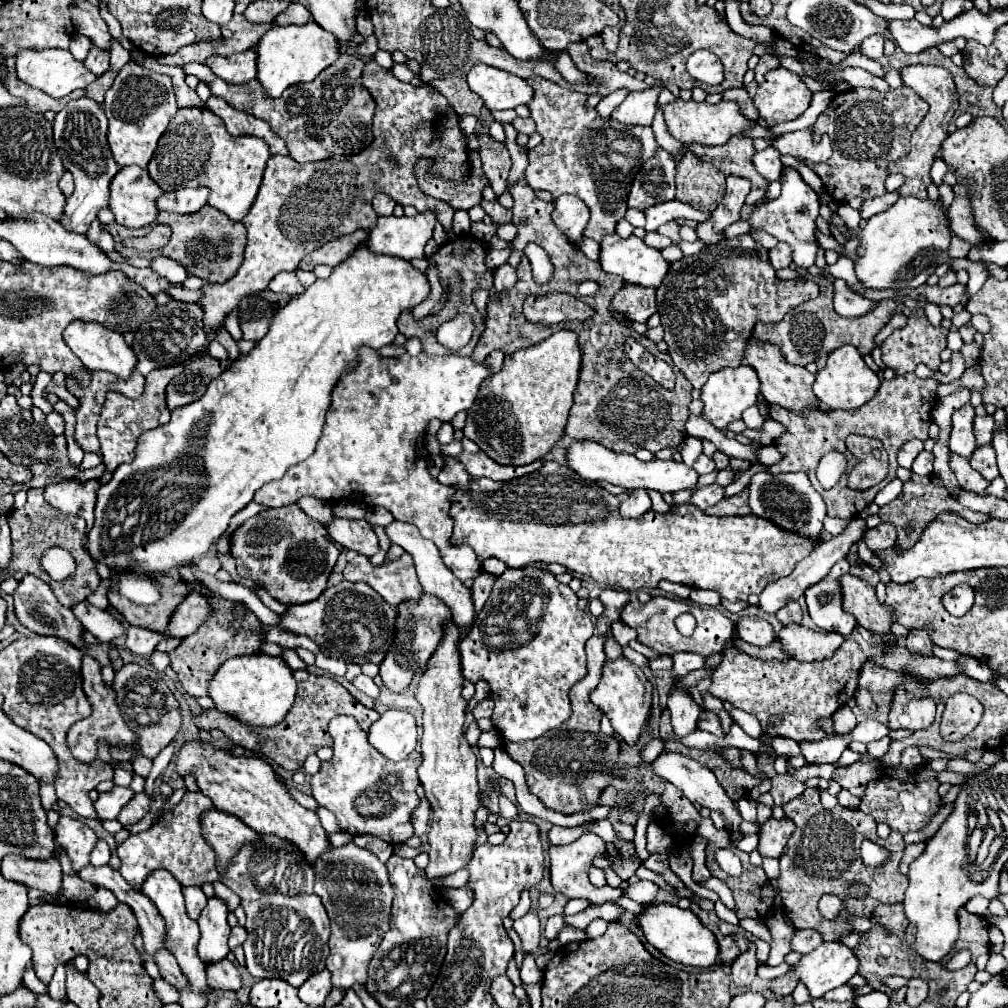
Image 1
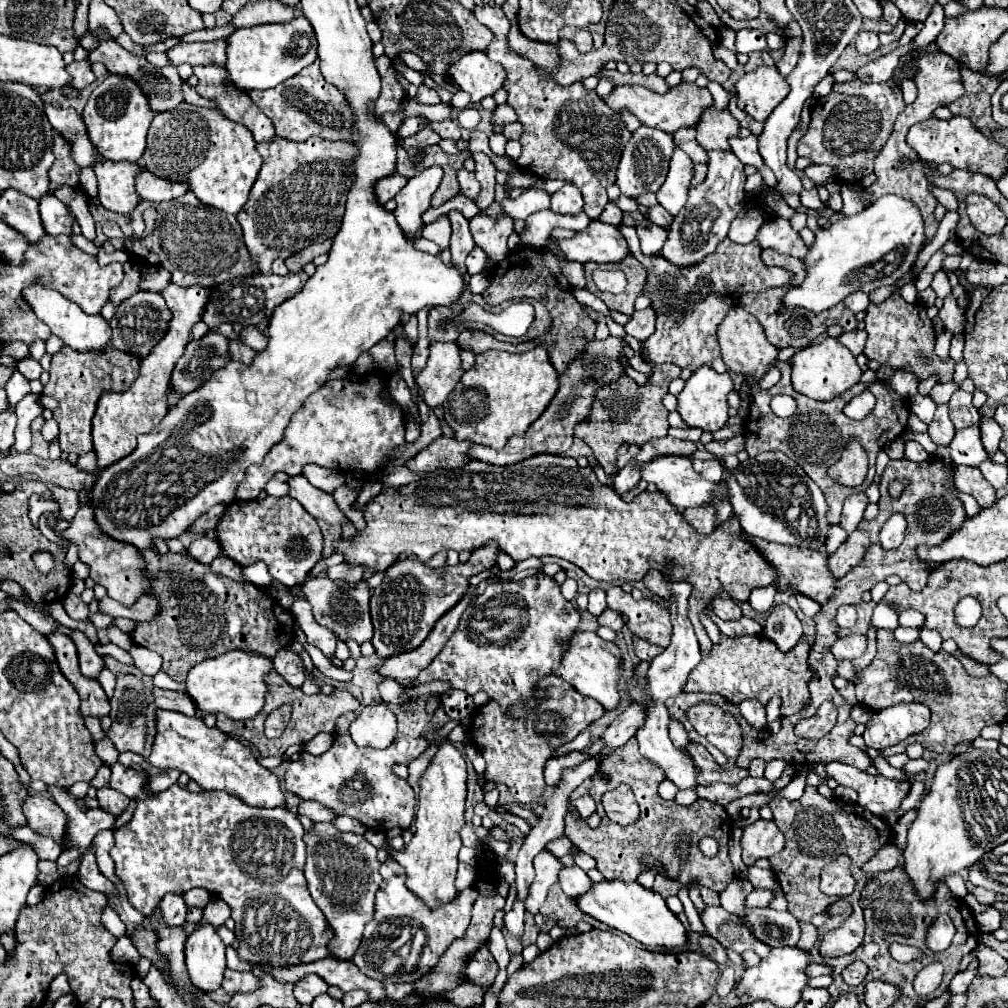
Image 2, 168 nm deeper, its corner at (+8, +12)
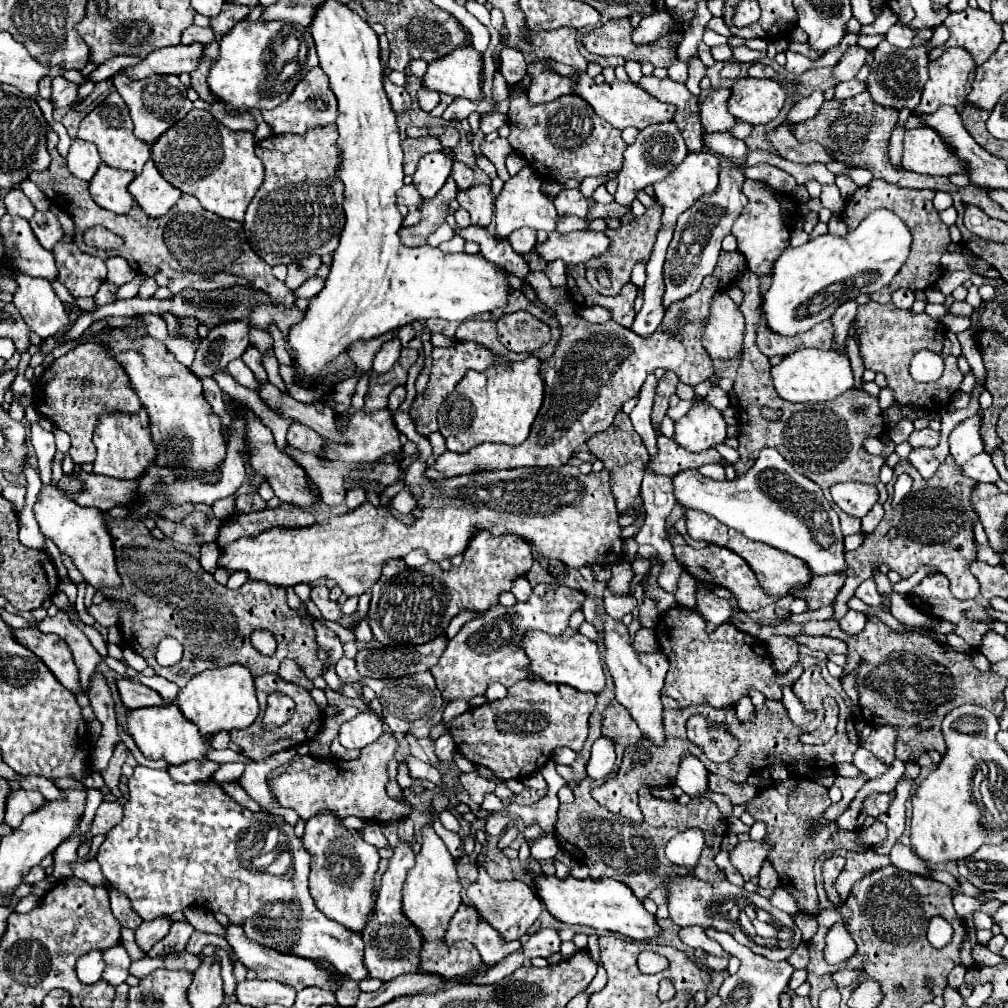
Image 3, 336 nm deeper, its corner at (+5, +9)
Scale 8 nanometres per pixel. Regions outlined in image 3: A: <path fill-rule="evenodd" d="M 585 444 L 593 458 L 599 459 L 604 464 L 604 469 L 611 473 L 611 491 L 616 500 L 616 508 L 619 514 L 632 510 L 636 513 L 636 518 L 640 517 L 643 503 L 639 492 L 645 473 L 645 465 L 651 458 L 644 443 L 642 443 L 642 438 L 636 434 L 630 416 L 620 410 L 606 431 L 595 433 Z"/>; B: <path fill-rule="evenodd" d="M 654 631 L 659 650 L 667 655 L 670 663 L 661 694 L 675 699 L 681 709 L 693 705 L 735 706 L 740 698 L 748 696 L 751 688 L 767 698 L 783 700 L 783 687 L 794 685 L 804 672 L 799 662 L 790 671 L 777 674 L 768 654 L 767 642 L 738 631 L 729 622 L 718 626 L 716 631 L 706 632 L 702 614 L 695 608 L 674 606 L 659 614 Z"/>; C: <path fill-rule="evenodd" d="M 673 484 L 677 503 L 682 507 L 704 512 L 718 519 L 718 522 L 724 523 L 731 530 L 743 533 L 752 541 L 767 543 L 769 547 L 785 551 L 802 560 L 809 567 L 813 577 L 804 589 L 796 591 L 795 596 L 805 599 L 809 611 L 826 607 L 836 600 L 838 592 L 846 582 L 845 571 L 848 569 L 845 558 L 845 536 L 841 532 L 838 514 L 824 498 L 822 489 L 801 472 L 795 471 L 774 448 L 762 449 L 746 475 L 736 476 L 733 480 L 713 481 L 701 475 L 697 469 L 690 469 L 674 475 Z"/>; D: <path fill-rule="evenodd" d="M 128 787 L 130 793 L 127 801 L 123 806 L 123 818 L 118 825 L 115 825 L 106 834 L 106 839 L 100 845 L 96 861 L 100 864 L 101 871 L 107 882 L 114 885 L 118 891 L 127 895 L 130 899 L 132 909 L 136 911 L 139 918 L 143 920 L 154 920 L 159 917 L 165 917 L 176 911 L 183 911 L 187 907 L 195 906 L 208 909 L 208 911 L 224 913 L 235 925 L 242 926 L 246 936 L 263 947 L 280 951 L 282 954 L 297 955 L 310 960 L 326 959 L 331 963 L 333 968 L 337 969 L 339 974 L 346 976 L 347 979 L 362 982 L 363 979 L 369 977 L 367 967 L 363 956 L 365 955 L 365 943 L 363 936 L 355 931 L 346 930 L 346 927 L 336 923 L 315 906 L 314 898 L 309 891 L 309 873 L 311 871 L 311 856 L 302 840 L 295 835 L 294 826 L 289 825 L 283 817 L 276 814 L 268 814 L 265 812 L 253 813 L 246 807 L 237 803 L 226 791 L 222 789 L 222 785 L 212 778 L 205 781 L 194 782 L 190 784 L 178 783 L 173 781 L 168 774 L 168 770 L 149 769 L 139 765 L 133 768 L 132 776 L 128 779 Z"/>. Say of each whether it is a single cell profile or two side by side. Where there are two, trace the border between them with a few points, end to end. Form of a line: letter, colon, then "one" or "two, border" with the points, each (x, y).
A: one
B: one
C: two, border (844, 574), (831, 573), (813, 576)
D: one

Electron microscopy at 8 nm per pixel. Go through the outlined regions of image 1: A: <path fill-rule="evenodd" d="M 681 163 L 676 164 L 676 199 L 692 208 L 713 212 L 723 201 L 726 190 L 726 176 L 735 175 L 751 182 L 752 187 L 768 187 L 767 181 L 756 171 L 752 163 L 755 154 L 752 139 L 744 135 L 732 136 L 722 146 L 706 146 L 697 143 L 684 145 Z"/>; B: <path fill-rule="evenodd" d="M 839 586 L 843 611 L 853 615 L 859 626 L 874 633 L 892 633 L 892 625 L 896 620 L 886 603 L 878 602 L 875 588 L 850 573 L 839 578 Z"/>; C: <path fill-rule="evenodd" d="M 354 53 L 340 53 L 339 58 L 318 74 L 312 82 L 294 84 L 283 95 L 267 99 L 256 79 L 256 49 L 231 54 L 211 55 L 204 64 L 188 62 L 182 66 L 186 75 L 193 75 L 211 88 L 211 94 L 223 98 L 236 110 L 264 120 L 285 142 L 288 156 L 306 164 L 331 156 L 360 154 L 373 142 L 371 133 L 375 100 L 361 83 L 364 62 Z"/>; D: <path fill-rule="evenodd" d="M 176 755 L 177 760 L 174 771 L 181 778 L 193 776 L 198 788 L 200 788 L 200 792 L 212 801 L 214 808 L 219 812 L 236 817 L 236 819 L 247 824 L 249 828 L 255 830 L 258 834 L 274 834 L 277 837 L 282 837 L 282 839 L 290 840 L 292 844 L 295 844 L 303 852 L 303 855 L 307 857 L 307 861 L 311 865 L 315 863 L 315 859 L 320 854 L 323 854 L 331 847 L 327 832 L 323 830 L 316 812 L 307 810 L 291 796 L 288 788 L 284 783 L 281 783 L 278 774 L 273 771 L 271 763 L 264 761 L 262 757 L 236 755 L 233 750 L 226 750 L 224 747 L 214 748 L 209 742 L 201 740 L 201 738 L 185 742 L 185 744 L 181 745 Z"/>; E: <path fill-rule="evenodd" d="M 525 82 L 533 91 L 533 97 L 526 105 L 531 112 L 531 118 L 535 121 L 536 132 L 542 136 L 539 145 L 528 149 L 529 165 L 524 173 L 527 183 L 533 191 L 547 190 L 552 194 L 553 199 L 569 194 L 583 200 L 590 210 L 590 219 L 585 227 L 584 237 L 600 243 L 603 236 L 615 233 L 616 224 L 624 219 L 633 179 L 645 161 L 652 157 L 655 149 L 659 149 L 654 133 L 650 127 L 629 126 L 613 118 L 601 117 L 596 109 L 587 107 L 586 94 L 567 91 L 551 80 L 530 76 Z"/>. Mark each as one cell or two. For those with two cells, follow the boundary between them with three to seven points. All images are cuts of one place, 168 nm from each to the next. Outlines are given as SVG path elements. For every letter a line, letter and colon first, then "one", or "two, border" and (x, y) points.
A: two, border (685, 152), (690, 150), (701, 159), (712, 163), (726, 175)
B: one
C: two, border (203, 64), (215, 75), (232, 84), (246, 83), (250, 79), (255, 79)
D: one
E: one

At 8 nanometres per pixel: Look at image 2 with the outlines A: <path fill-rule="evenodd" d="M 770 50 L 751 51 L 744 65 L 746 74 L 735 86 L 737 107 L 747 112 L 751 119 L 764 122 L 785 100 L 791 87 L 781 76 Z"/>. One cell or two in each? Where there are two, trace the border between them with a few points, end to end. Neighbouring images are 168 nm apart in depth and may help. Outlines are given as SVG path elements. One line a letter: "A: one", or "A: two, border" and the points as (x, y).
A: two, border (774, 65), (762, 64), (746, 72)

